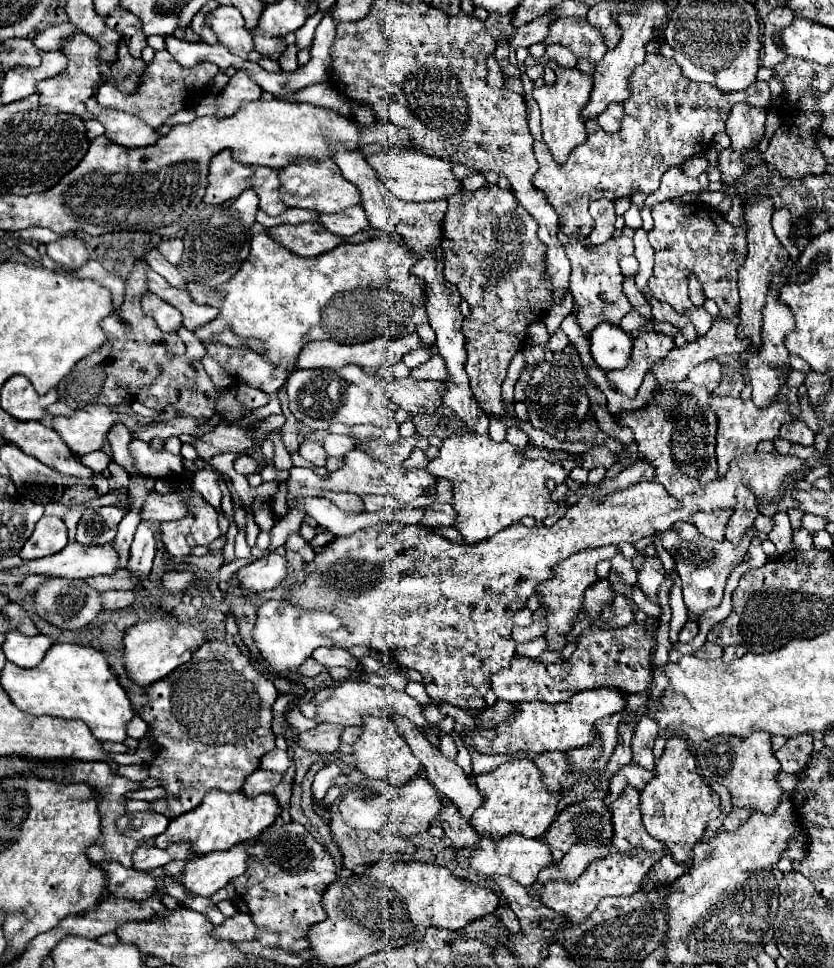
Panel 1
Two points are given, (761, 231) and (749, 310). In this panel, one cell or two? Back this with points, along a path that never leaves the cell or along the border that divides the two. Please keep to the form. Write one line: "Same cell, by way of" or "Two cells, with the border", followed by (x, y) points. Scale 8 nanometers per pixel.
Same cell, by way of (750, 296)

